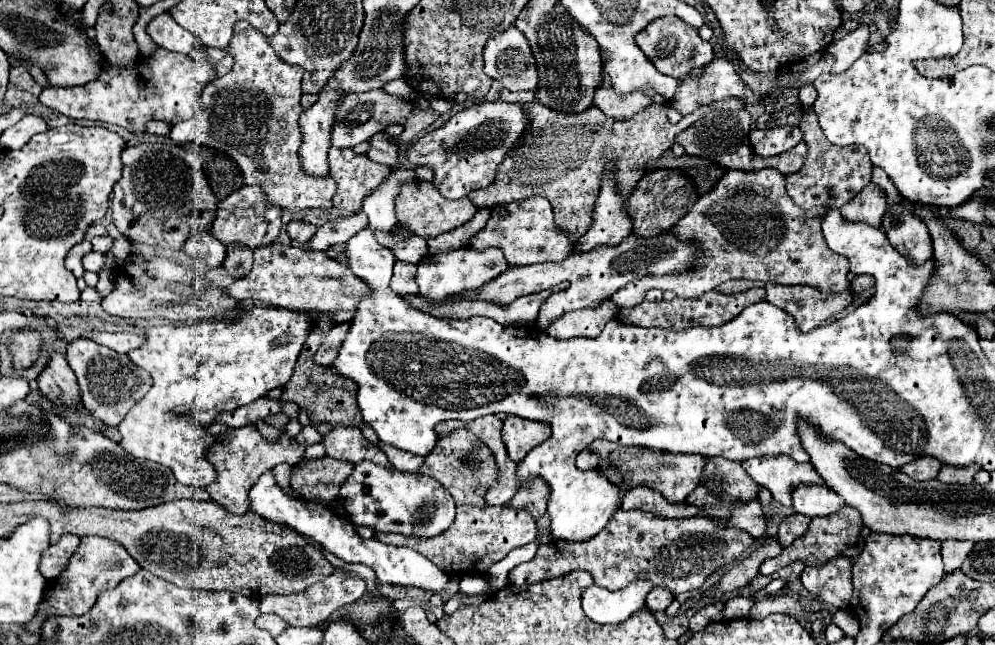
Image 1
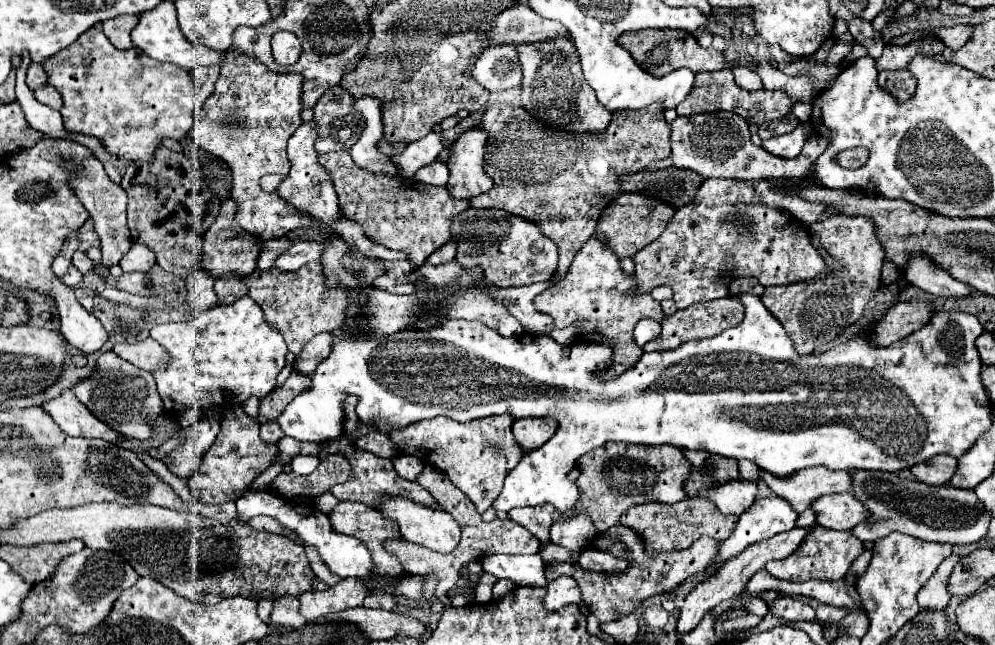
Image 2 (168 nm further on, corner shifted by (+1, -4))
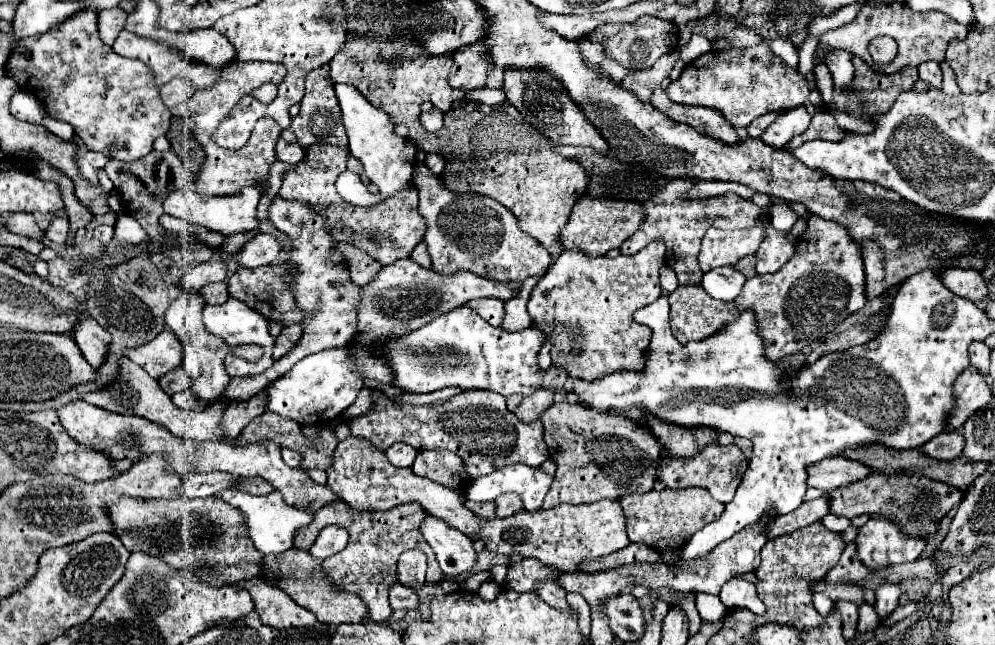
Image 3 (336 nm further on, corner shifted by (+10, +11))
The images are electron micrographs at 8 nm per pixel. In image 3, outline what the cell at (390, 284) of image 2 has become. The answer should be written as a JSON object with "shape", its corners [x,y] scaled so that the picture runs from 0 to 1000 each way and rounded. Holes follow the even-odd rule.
{"shape":[[[341,378],[335,388],[345,397],[347,412],[349,412],[349,419],[353,425],[353,434],[359,443],[369,440],[383,419],[383,409],[381,406],[377,406],[375,400],[371,400],[369,391],[361,388],[361,384],[353,381],[353,378]]]}

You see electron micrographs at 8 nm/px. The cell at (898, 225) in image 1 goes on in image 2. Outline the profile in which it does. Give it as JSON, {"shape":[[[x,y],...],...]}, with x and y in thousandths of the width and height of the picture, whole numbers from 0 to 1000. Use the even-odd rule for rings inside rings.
{"shape":[[[917,395],[909,417],[909,433],[939,460],[971,460],[977,454],[973,442],[955,429],[947,414],[941,414],[933,395]]]}

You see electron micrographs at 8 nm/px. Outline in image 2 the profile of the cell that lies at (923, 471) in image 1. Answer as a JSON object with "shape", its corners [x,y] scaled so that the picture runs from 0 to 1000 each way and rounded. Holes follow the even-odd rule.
{"shape":[[[941,705],[933,718],[923,718],[915,730],[923,746],[929,746],[933,752],[949,752],[961,730],[961,712],[955,705]]]}

